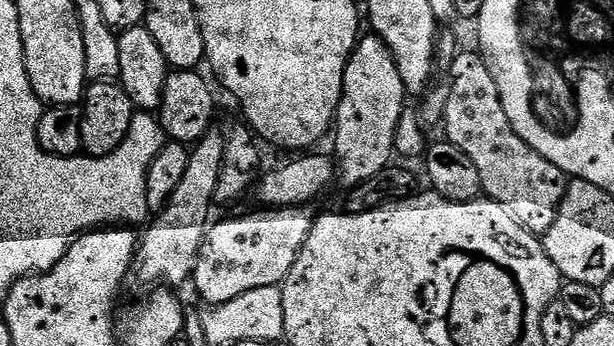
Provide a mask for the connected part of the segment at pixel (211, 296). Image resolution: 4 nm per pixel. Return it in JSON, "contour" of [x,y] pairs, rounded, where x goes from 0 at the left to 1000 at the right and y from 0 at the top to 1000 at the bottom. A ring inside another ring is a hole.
{"contour":[[[435,598],[427,610],[430,616],[409,616],[404,627],[376,627],[371,639],[352,636],[339,659],[314,792],[316,844],[339,884],[373,876],[373,864],[386,864],[386,853],[399,853],[399,841],[417,829],[459,827],[471,795],[497,691],[503,691],[508,607]]]}

